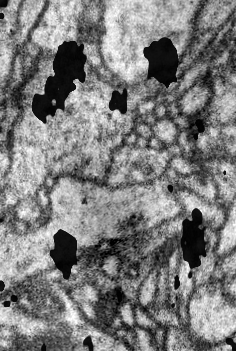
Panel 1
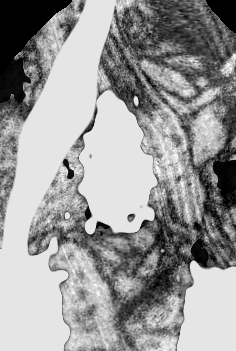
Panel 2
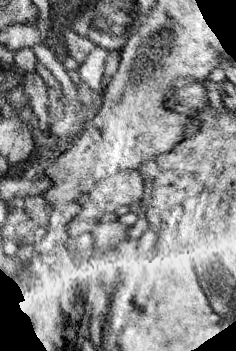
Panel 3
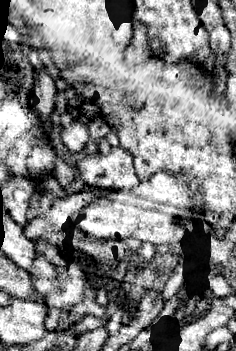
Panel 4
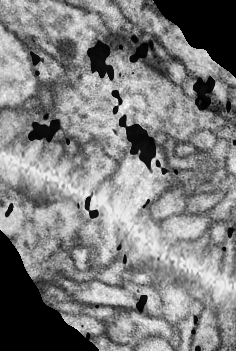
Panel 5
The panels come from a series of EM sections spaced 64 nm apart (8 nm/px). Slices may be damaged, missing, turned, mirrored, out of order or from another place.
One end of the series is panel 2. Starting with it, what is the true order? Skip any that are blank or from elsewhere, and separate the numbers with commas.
2, 3, 1, 4, 5

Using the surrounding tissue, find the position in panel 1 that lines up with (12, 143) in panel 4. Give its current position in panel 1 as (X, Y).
(228, 130)

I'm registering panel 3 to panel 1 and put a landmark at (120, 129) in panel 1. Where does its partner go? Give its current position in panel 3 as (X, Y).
(154, 211)

